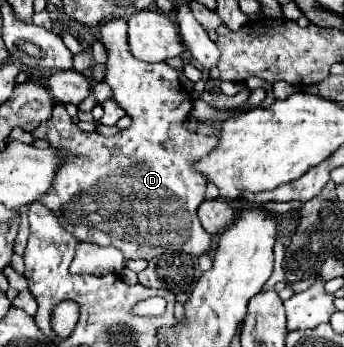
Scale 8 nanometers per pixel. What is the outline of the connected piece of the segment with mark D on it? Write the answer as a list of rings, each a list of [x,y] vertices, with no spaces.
[[[115,19],[99,25],[97,33],[99,41],[107,49],[107,73],[105,81],[113,89],[113,99],[125,113],[133,119],[133,125],[119,135],[105,137],[97,131],[85,132],[73,123],[65,105],[55,105],[49,121],[39,125],[33,131],[35,139],[49,141],[51,147],[75,153],[71,161],[67,159],[63,167],[57,171],[53,189],[43,195],[41,203],[45,203],[61,221],[61,225],[79,241],[97,243],[103,247],[115,247],[123,251],[125,259],[145,259],[151,261],[155,255],[165,251],[185,251],[189,255],[205,255],[211,251],[211,235],[203,229],[197,207],[205,201],[205,177],[195,173],[193,163],[211,153],[219,139],[211,135],[211,139],[203,139],[203,135],[189,133],[183,127],[187,119],[193,99],[179,83],[179,71],[171,65],[163,63],[145,63],[135,59],[127,47],[127,23],[123,19]]]

